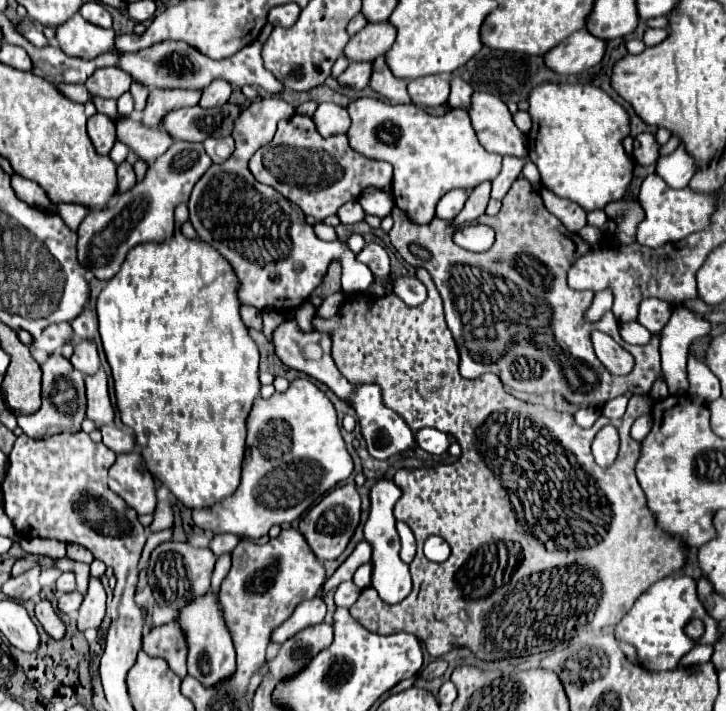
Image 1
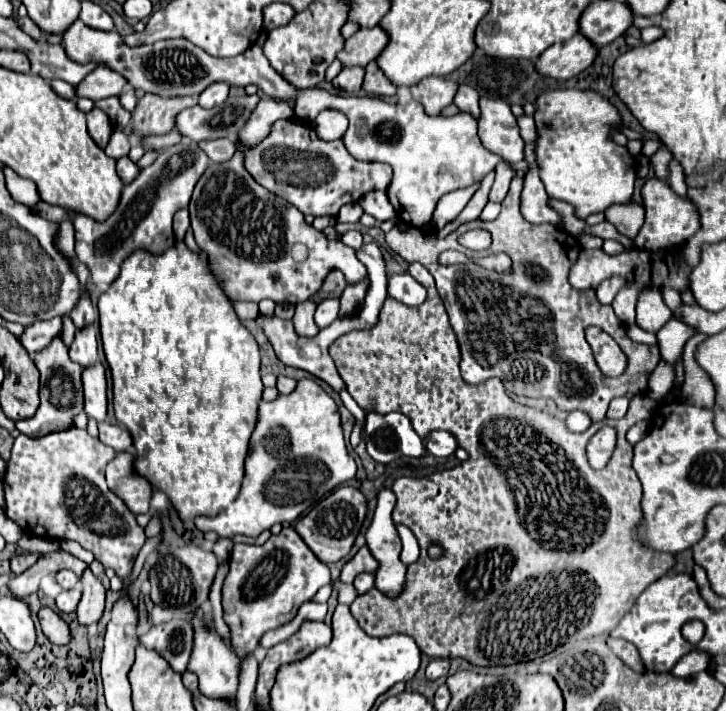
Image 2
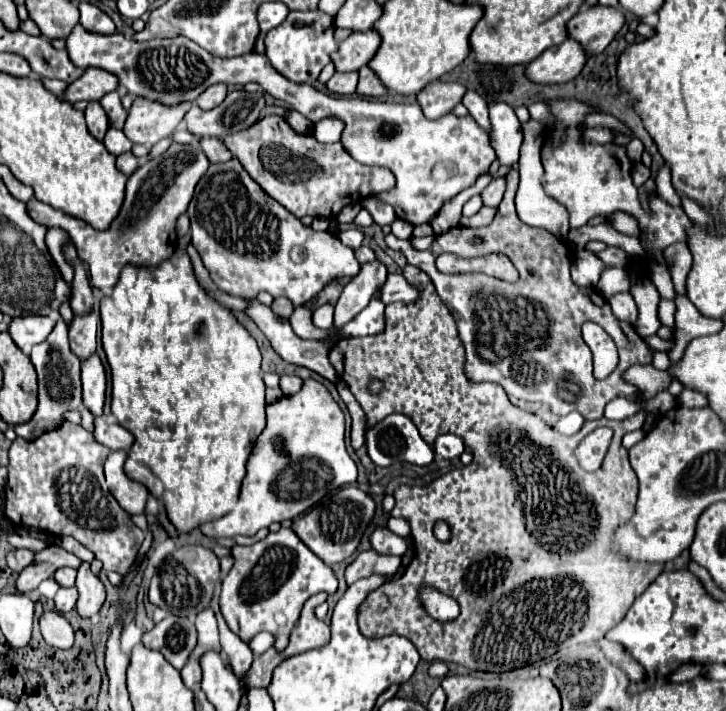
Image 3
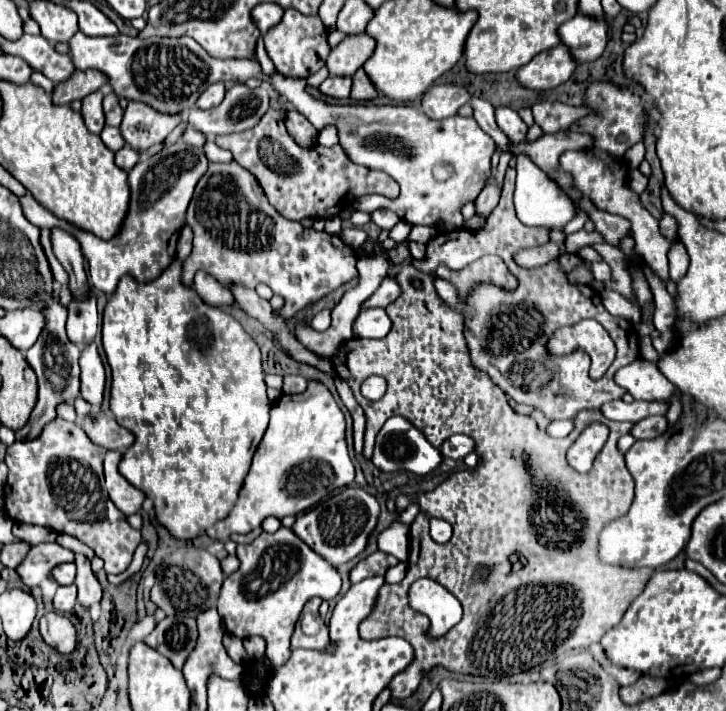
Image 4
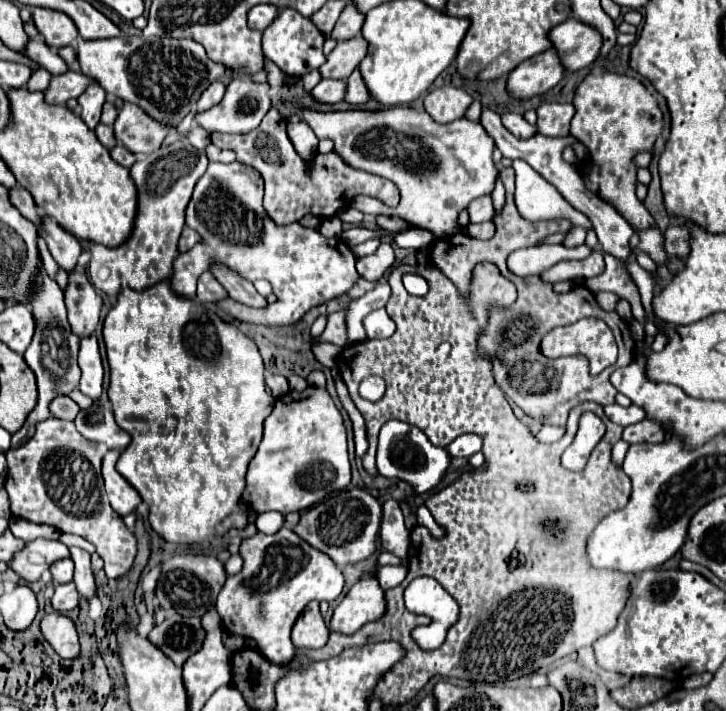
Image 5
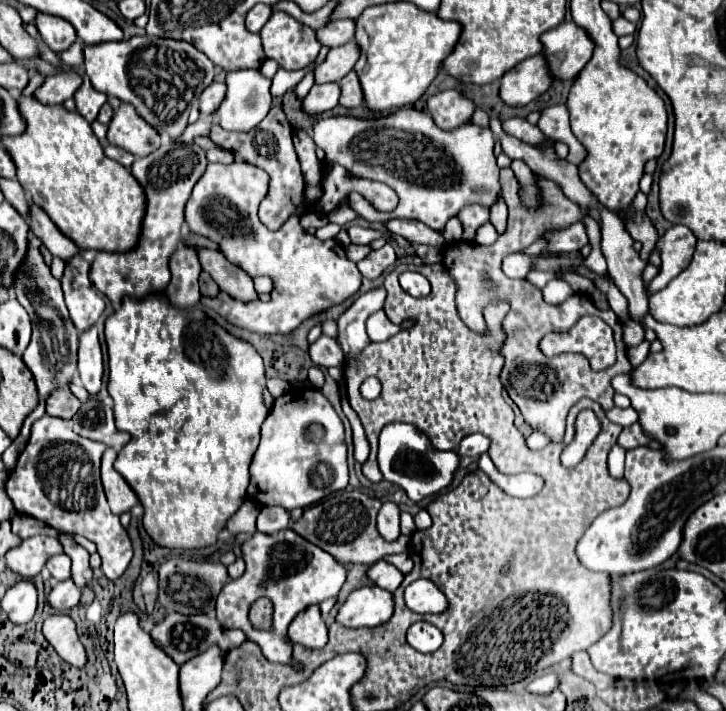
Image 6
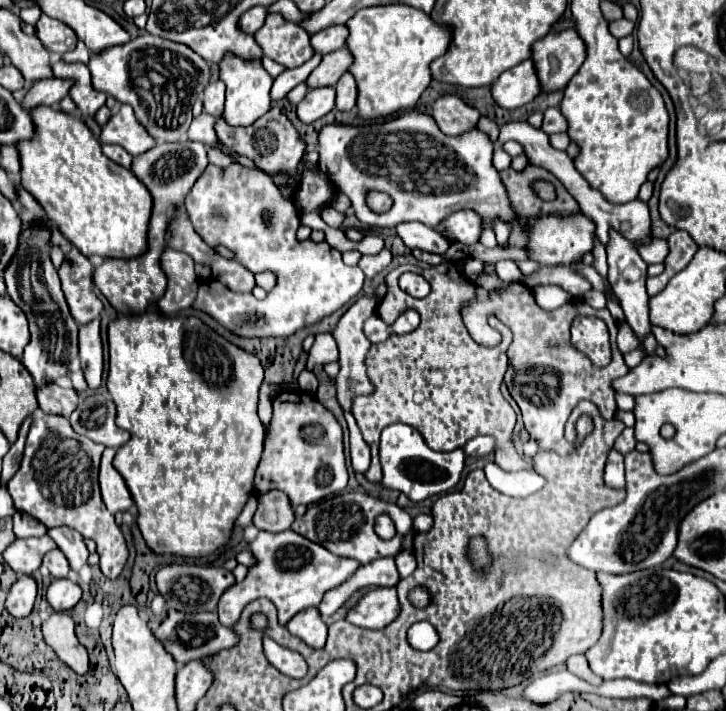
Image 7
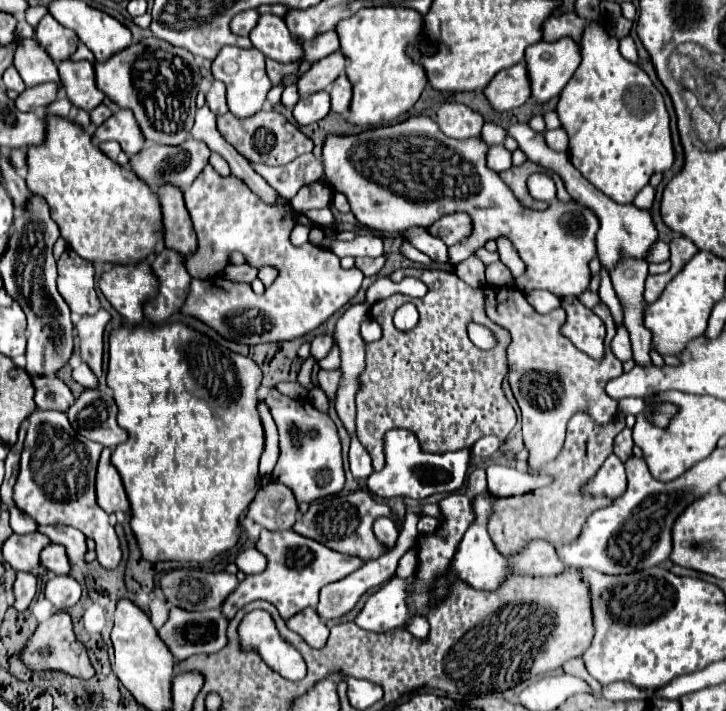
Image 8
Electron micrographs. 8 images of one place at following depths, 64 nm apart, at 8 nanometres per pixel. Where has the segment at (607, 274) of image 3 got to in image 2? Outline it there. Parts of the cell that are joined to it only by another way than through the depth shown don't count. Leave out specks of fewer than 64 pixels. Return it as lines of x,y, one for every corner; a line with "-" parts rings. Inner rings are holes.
618,278
604,280
596,289
597,299
603,305
610,305
622,286
624,286
624,282

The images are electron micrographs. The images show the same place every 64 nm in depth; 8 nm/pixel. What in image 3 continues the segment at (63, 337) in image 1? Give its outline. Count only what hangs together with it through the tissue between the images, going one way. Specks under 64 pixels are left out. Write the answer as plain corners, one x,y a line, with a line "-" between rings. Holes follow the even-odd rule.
52,314
48,318
40,318
40,316
12,318
8,332
10,332
12,340
16,342
16,346
24,354
30,354
32,346
36,346
48,338
48,334
56,326
56,320
58,320
58,314

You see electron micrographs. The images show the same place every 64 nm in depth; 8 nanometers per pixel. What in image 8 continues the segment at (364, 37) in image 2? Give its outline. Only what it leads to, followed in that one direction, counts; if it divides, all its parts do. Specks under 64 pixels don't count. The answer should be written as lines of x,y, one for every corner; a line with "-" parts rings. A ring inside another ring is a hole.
342,50
332,52
330,56
318,60
298,82
298,90
302,96
314,94
320,90
328,90
332,82
346,70
346,56

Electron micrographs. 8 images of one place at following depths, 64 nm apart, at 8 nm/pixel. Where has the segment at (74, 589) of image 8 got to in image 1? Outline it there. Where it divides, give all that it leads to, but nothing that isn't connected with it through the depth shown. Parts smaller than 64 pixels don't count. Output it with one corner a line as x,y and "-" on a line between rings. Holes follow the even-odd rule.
76,590
76,592
68,592
68,594
64,594
64,596
58,600
60,612
70,614
70,616
74,616
74,614
78,612
80,604
82,604
82,596
78,594
78,590

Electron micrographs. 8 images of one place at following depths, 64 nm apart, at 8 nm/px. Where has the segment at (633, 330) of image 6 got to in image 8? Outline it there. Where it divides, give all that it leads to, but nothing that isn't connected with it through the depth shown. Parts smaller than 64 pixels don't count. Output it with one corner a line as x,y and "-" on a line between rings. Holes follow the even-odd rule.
624,326
618,328
614,340
612,340
612,350
620,360
630,360
632,358
632,346
630,346
630,338
628,338
628,330

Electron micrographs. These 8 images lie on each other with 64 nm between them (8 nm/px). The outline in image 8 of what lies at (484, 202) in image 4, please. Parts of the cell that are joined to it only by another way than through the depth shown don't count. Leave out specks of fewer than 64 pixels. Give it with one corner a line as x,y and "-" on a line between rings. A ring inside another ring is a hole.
456,212
456,214
440,218
428,230
432,230
432,234
442,238
444,244
452,246
452,244
456,244
456,242
460,242
472,234
472,220
464,212

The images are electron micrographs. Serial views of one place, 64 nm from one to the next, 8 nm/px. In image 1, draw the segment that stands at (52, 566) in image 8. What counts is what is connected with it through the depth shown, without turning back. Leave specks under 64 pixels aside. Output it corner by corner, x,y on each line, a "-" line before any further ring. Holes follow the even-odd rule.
62,572
62,576
58,578
58,586
60,592
74,592
76,590
76,578
72,572

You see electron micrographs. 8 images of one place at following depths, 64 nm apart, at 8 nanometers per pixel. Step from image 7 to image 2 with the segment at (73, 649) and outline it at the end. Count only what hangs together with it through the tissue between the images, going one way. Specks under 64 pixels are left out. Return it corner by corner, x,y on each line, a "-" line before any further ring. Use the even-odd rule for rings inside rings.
42,606
38,612
38,620
42,626
42,632
46,634
46,638
58,646
66,644
70,640
70,628
68,624
48,606

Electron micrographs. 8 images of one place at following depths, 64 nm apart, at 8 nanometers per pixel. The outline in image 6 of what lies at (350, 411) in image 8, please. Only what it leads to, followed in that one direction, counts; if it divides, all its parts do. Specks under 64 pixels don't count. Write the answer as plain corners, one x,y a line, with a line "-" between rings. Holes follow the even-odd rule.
376,288
370,290
366,294
362,294
340,318
338,318
338,326
340,326
340,336
338,336
338,344
344,350
344,356
356,356
360,354
360,350
366,346
366,342
370,342
368,334
366,334
366,318
380,310
384,306
386,300
386,290
384,288
-
366,378
360,386
360,392
367,392
367,398
371,398
371,400
377,398
381,390
382,384
380,384
380,380
376,380
376,378

